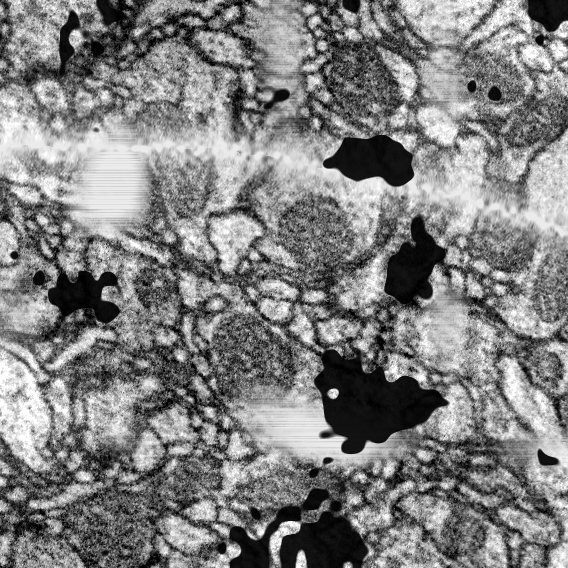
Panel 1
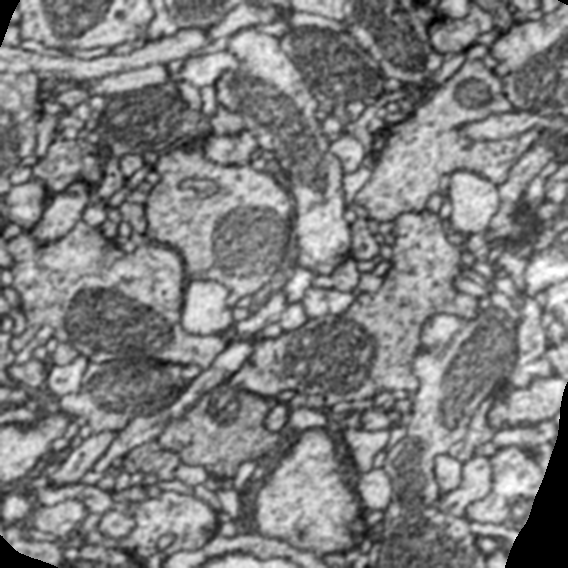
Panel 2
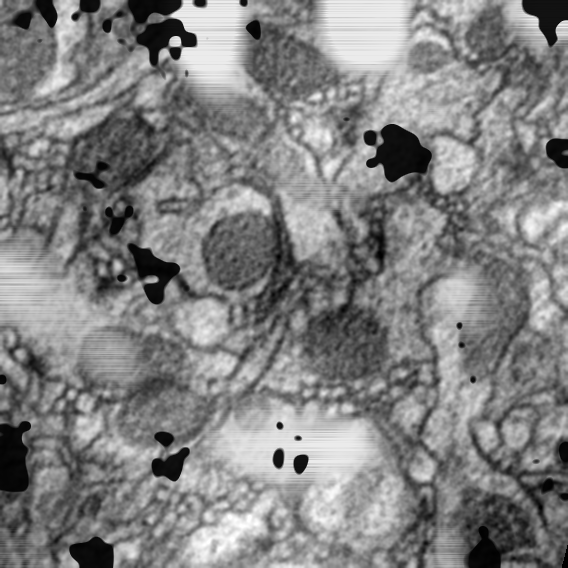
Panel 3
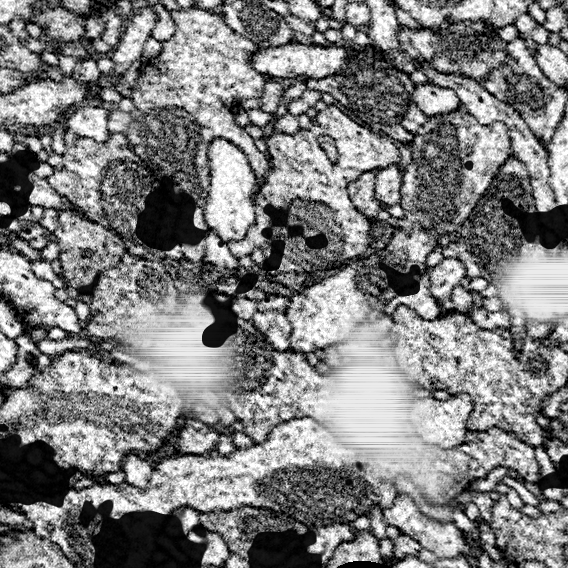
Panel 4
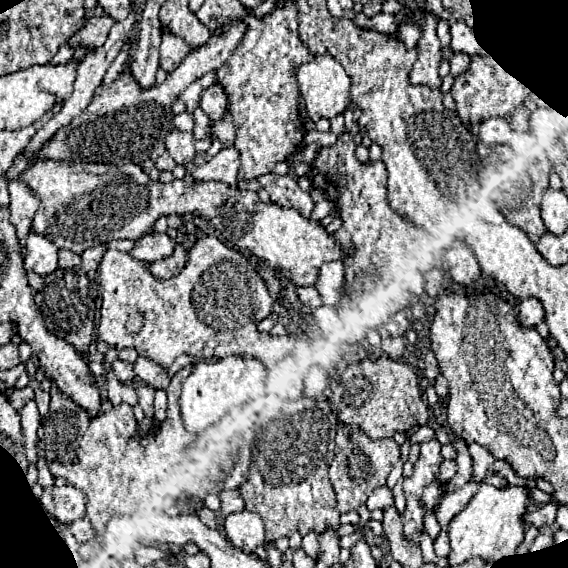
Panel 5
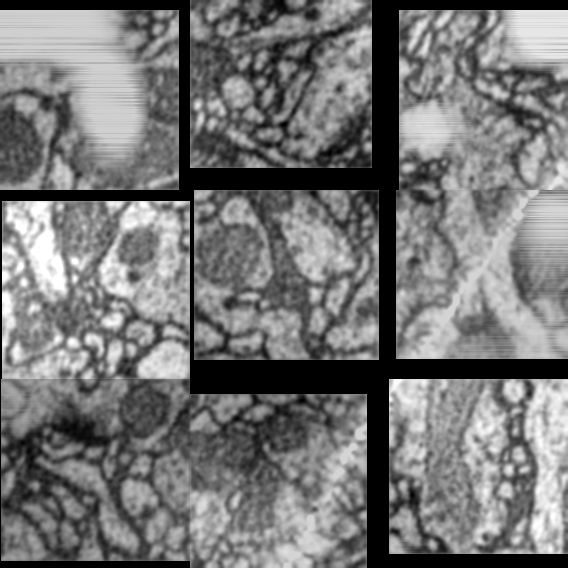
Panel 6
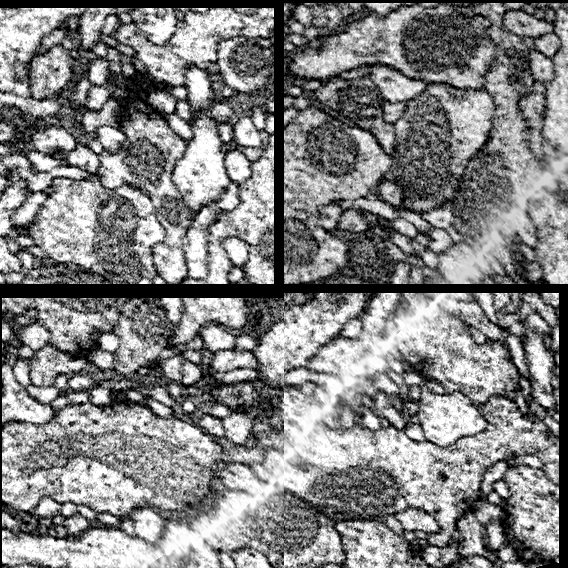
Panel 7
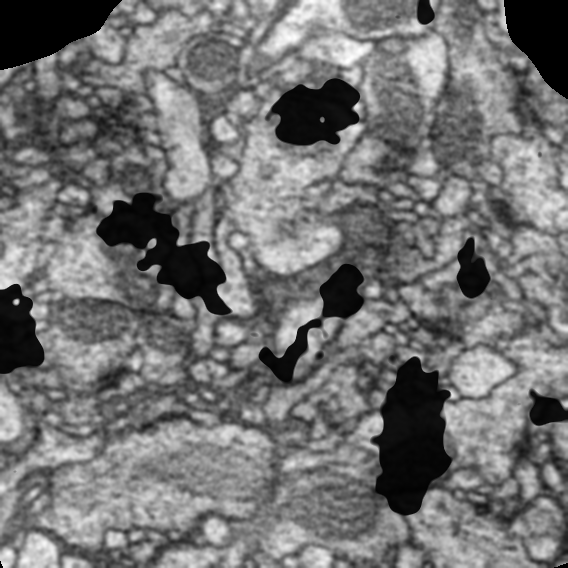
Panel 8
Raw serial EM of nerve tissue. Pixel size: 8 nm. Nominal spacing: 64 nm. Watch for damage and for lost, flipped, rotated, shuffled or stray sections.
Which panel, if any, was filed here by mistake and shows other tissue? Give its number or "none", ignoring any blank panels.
none

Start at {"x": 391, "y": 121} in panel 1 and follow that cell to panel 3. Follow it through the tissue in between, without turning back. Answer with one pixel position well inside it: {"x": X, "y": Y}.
{"x": 158, "y": 119}

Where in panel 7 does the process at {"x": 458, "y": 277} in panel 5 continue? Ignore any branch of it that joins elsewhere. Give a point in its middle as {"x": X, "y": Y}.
{"x": 235, "y": 477}

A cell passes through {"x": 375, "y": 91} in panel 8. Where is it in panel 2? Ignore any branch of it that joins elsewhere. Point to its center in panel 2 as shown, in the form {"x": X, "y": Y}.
{"x": 276, "y": 104}

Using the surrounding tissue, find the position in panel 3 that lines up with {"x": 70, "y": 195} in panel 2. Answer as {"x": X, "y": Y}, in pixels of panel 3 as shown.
{"x": 56, "y": 243}

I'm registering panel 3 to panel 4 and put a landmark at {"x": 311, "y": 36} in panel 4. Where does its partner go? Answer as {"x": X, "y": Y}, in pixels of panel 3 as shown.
{"x": 50, "y": 197}

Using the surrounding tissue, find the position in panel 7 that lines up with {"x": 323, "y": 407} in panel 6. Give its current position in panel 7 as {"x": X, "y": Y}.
{"x": 175, "y": 358}

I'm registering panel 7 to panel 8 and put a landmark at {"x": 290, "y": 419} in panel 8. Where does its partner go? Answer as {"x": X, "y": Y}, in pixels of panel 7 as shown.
{"x": 248, "y": 437}

